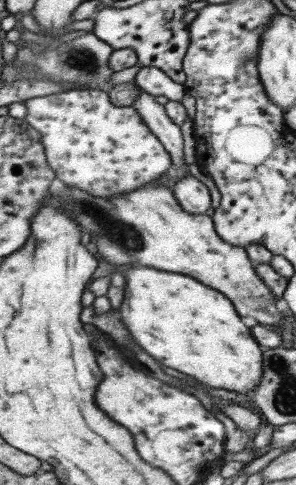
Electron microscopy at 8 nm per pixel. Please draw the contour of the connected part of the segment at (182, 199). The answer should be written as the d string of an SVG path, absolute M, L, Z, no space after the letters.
M190 174L176 181L172 186L172 195L182 210L190 214L202 214L211 210L208 189Z

